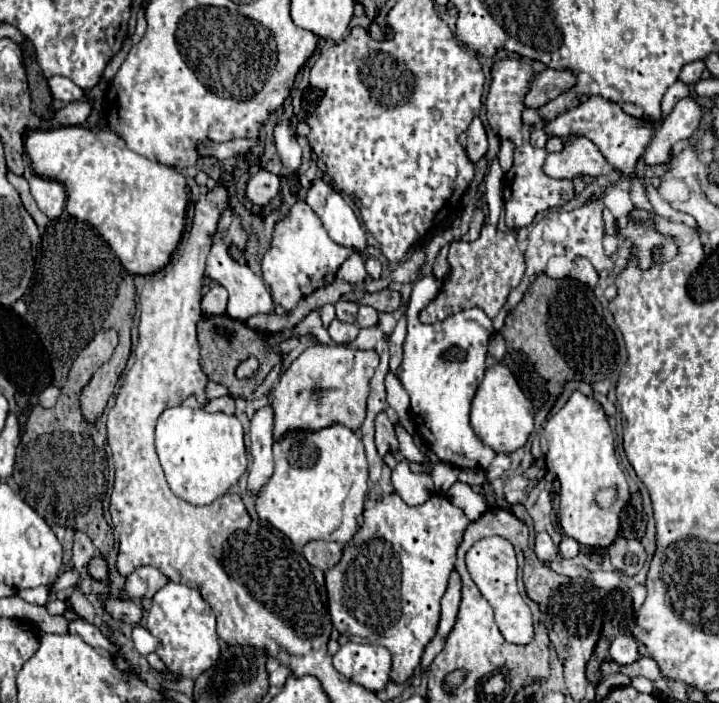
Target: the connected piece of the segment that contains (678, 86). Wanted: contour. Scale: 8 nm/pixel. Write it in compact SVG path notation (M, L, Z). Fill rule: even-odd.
M676 81L666 93L664 93L664 99L662 99L662 115L666 117L670 111L672 111L672 107L682 99L682 97L688 97L690 95L690 87L686 85L686 83L682 83L682 81Z

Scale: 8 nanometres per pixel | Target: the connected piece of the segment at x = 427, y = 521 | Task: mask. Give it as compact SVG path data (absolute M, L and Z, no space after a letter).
M390 493L386 497L380 497L374 505L368 505L368 509L364 511L364 525L356 531L356 535L346 543L344 551L342 551L342 559L330 569L326 571L326 589L328 589L328 607L330 607L330 617L332 617L332 623L334 627L340 631L340 635L348 637L350 641L358 641L358 643L376 643L376 645L384 645L390 649L392 653L392 681L396 683L404 683L412 673L414 669L418 667L420 659L422 659L422 653L424 653L424 647L430 643L432 635L436 633L436 623L440 621L440 599L446 591L446 585L448 585L448 575L454 567L454 561L456 561L456 549L462 541L462 535L468 527L468 517L464 515L462 509L454 507L448 497L444 497L442 493L434 493L428 501L424 501L422 505L416 505L416 507L410 507L406 505L396 493Z

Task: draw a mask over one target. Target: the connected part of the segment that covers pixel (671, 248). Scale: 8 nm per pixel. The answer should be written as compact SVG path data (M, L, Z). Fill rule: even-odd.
M632 209L626 227L616 229L616 233L630 241L640 269L652 269L654 263L666 263L678 255L676 241L670 235L660 233L650 213L644 209ZM656 249L660 249L660 253L654 253Z

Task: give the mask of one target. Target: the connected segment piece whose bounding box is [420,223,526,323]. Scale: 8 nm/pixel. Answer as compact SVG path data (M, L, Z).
M486 223L476 241L452 241L450 243L450 273L444 279L444 289L440 295L420 313L422 323L440 323L448 315L454 315L462 309L480 307L490 319L502 309L506 297L524 275L524 257L516 247L514 233L502 233L496 225Z

